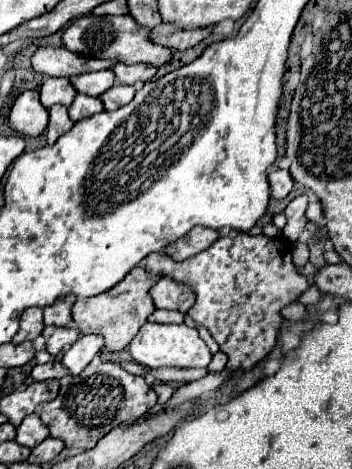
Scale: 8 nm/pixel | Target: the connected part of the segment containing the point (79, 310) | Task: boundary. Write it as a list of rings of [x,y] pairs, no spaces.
[[[137,266],[125,276],[125,280],[115,284],[113,290],[91,298],[77,298],[77,302],[73,304],[73,322],[77,324],[81,334],[101,334],[109,352],[125,350],[155,310],[155,304],[149,296],[153,284],[155,278],[149,278],[147,272],[141,266]]]

